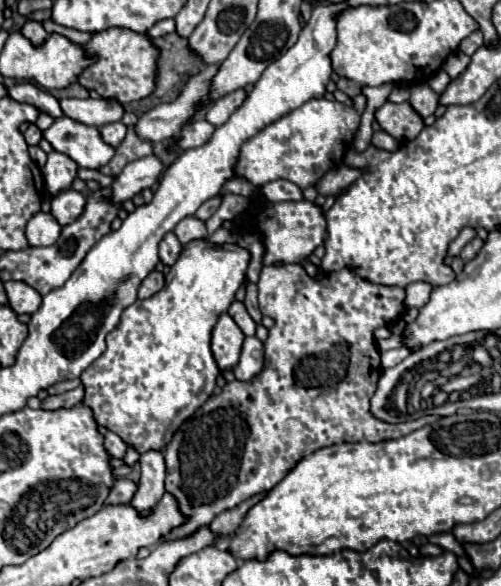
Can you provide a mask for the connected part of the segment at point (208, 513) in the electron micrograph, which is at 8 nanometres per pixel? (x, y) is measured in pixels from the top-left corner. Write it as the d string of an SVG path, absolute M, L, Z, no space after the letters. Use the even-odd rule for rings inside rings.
M299 264L263 266L257 286L261 314L275 320L273 328L269 328L267 340L263 342L263 370L253 380L227 382L219 396L211 396L181 424L163 450L167 466L165 490L175 494L183 514L191 518L187 526L179 526L179 530L167 538L183 538L183 534L191 534L191 530L209 524L219 512L237 506L253 494L271 490L305 456L311 456L321 448L341 442L381 442L401 438L439 420L439 416L421 416L411 422L389 424L371 414L369 402L381 378L381 356L373 332L377 328L391 326L405 314L407 306L403 288L373 284L355 276L347 268L315 280L307 276Z

